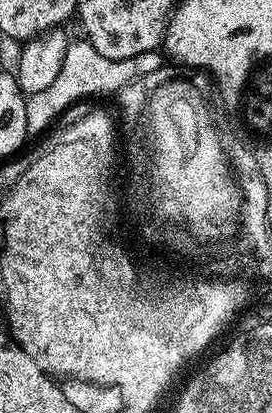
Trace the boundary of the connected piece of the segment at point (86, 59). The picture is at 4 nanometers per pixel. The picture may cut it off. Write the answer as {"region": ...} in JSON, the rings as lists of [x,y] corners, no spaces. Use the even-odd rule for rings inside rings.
{"region":[[[80,38],[80,41],[69,43],[66,50],[66,62],[62,62],[62,70],[58,78],[54,78],[53,84],[46,86],[46,90],[38,90],[38,94],[28,97],[26,102],[26,126],[29,133],[44,134],[59,121],[59,116],[67,110],[71,104],[84,100],[87,96],[104,96],[115,94],[122,86],[134,82],[134,78],[142,78],[146,74],[154,74],[162,66],[162,56],[159,51],[138,54],[134,58],[102,58],[94,46],[88,44],[87,39]]]}

